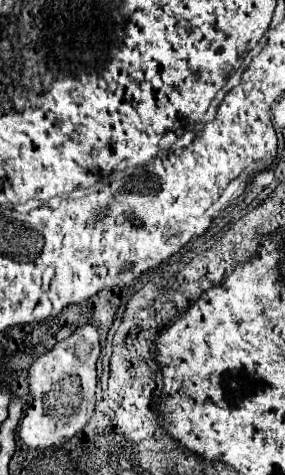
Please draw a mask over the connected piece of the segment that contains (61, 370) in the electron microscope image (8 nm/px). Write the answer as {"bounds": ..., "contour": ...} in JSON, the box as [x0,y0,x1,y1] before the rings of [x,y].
{"bounds":[18,322,100,448],"contour":[[[88,322],[74,330],[74,334],[58,342],[52,350],[42,354],[30,368],[30,402],[18,426],[18,436],[28,448],[60,446],[64,440],[78,434],[94,412],[96,390],[96,360],[100,356],[98,326]]]}

